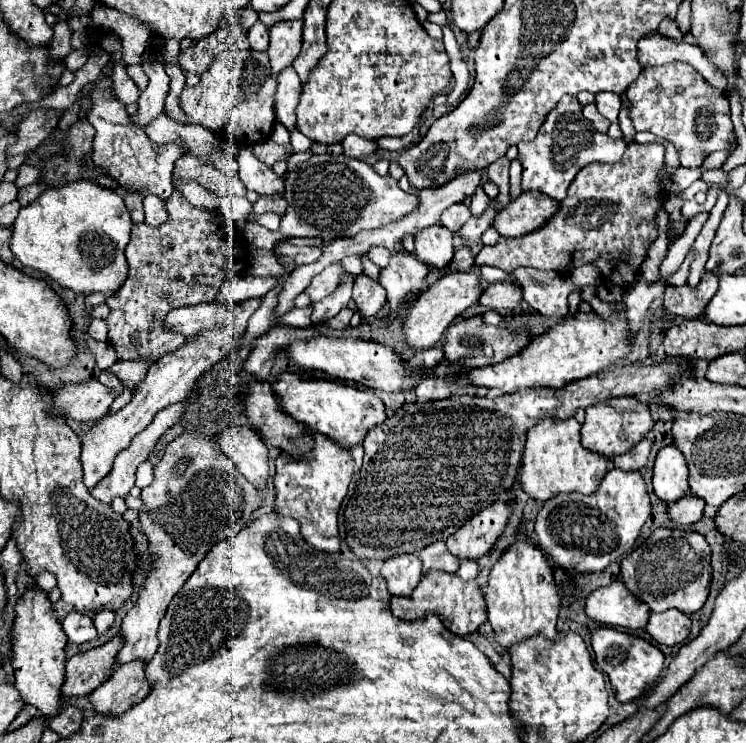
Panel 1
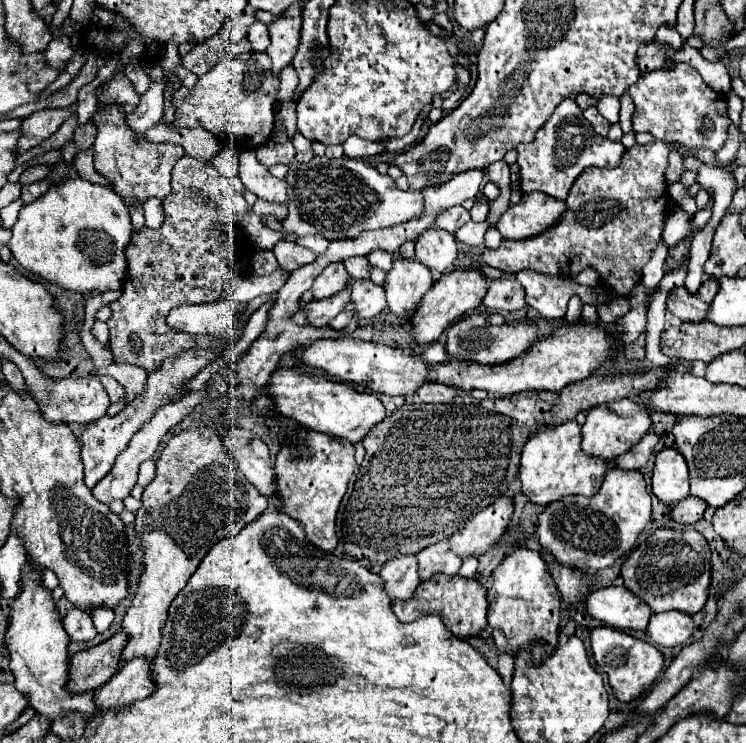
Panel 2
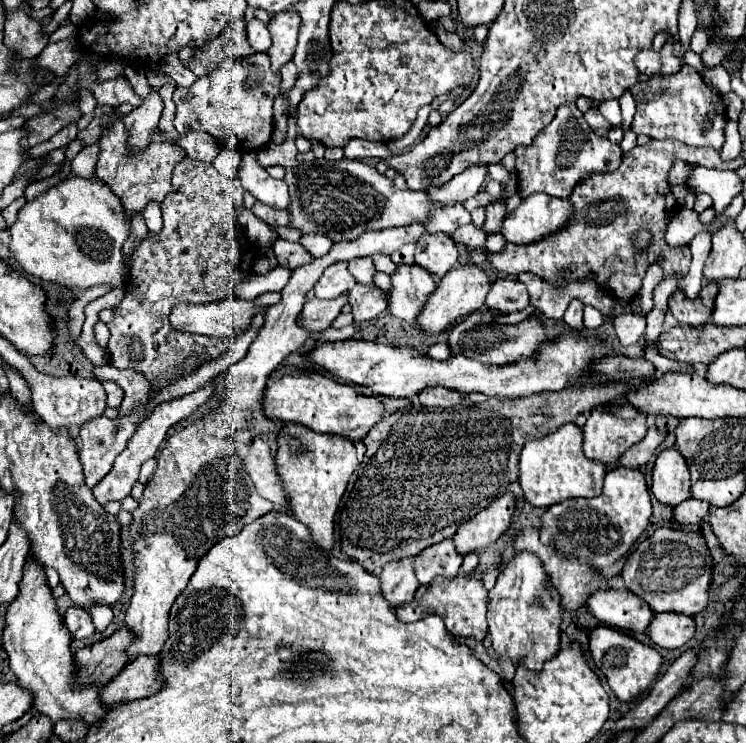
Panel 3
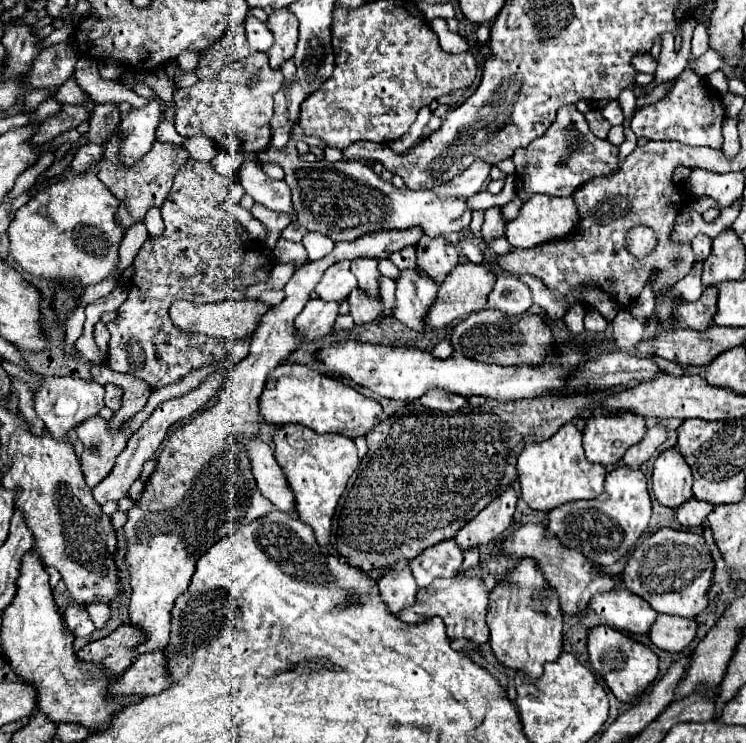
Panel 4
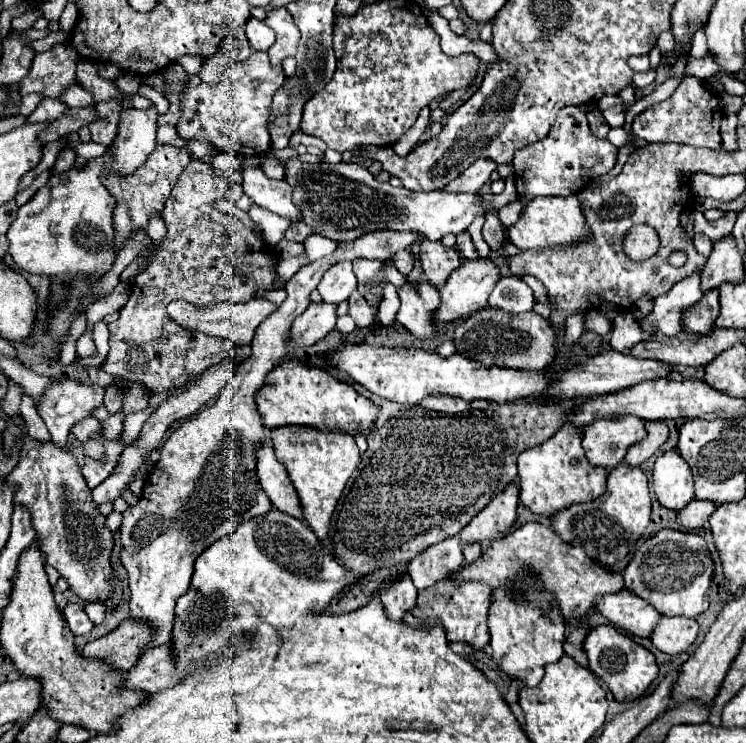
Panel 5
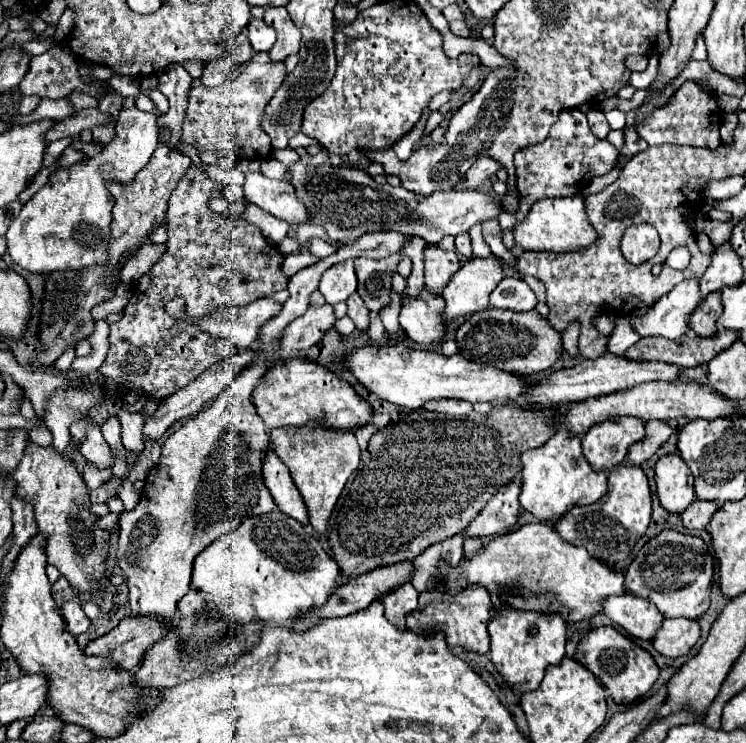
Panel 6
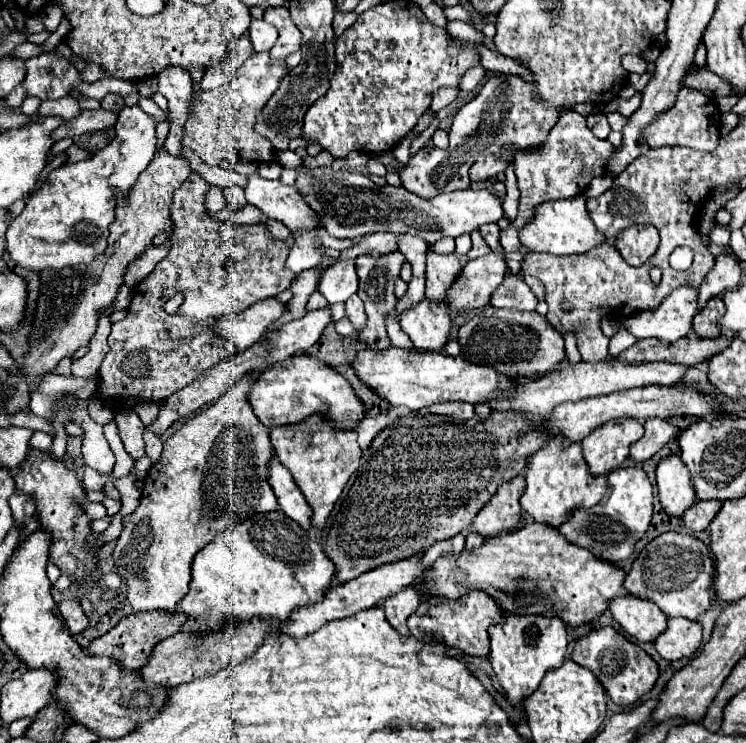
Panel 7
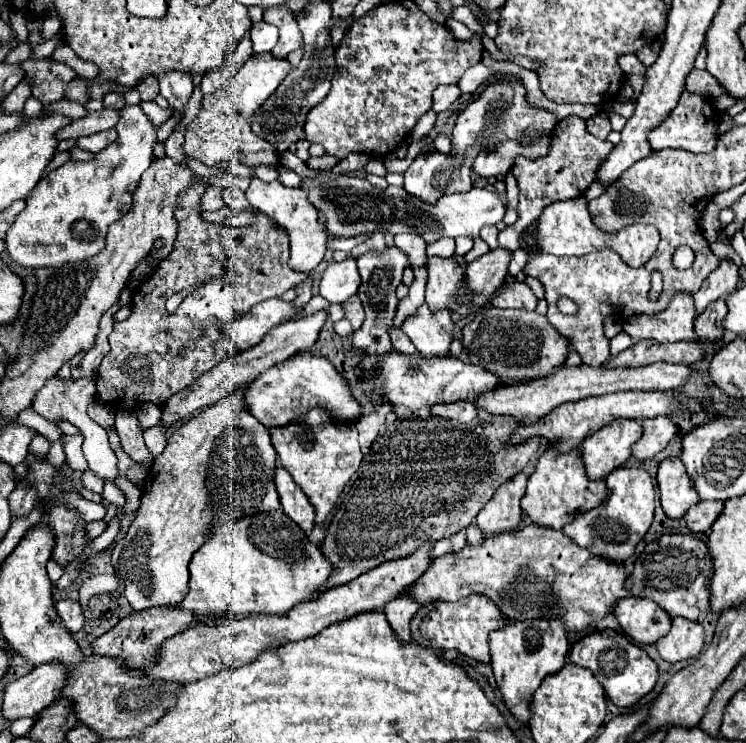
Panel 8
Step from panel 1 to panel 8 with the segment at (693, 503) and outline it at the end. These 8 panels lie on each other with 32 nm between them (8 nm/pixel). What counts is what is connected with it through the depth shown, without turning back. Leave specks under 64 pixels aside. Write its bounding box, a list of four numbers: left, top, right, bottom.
[684,500,724,532]

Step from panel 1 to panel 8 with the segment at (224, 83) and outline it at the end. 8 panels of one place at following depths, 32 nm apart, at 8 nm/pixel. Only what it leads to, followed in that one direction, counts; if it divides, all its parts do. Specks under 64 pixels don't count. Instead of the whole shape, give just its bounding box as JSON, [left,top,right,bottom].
[184,54,290,166]

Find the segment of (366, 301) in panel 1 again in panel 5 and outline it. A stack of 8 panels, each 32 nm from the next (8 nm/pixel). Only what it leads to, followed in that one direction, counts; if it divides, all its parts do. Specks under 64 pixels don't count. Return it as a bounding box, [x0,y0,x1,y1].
[348,290,378,328]

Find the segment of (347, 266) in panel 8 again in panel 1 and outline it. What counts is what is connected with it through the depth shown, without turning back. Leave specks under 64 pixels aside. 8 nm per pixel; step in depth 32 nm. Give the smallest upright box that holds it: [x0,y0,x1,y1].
[304,264,344,302]

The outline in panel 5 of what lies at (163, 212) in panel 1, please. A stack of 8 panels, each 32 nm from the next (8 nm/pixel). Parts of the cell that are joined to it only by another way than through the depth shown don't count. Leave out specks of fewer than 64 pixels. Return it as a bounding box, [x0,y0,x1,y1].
[146,214,166,240]

